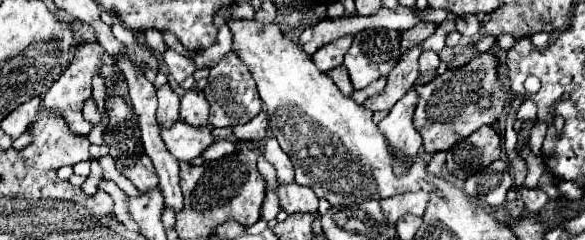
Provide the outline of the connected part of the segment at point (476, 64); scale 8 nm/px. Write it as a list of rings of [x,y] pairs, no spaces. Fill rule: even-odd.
[[[483,52],[471,58],[465,66],[455,70],[447,70],[435,80],[417,86],[419,102],[415,108],[413,124],[423,136],[423,150],[425,152],[439,152],[449,150],[455,142],[463,140],[465,136],[473,134],[477,128],[485,124],[493,124],[499,114],[503,112],[507,92],[499,82],[499,58],[493,52]],[[483,96],[491,98],[489,108],[481,108],[479,100]]]

